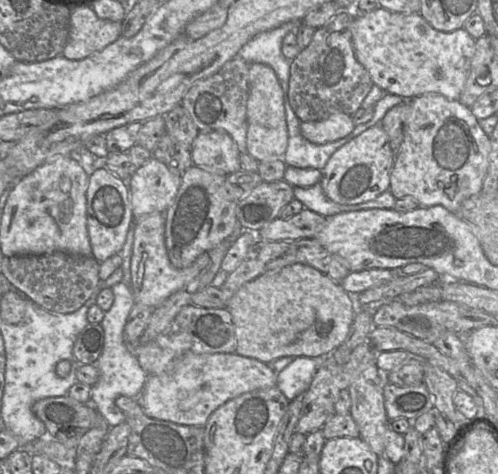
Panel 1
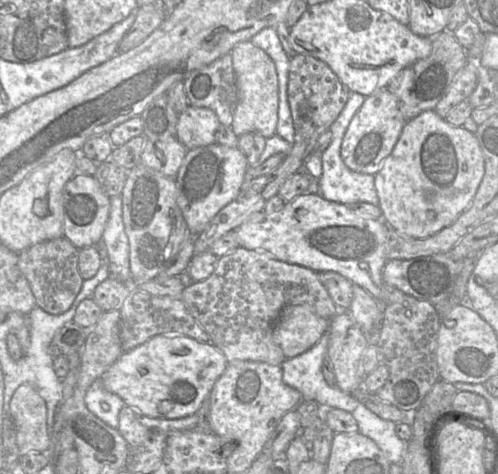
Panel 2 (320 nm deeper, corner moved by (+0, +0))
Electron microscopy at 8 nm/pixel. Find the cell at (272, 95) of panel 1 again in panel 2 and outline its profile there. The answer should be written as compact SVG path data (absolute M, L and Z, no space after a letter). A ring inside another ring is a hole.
M250 40L236 44L231 50L238 89L238 102L232 130L239 137L256 132L268 139L276 134L279 108L279 83L276 66L271 57Z

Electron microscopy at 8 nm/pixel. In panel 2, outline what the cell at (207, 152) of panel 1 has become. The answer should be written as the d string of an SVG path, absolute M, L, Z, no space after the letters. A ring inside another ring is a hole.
M189 105L178 115L177 139L187 149L207 146L215 143L215 134L220 126L213 110Z

